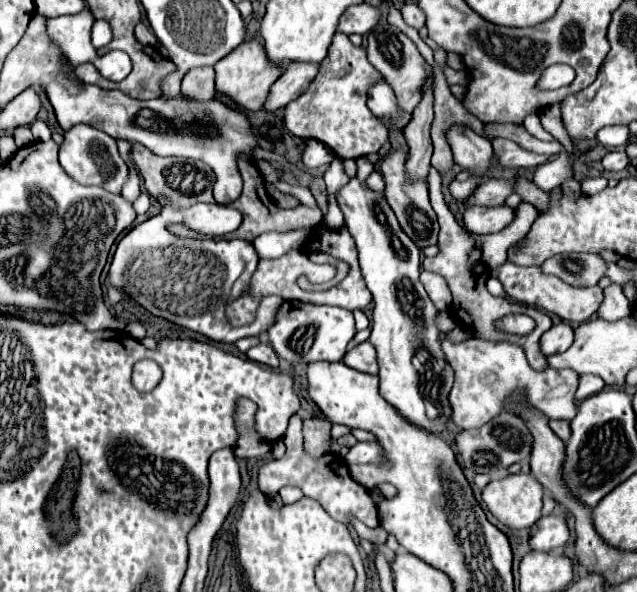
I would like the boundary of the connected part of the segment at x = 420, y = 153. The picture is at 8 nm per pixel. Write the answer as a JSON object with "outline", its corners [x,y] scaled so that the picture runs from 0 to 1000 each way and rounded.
{"outline":[[[678,149],[666,152],[662,172],[647,193],[647,206],[631,220],[637,243],[644,250],[641,270],[637,270],[637,294],[641,294],[641,311],[653,304],[669,304],[672,287],[675,287],[675,264],[678,264],[678,236],[675,236],[675,209],[681,203],[681,186],[678,186],[681,159]]]}

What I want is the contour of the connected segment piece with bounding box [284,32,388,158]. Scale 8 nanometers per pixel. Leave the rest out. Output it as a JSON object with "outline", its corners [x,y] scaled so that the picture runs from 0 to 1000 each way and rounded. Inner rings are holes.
{"outline":[[[527,57],[484,152],[449,179],[446,209],[468,233],[493,233],[518,247],[534,267],[565,267],[593,257],[609,236],[609,216],[575,179],[578,152],[600,125],[584,115],[571,78],[549,74],[543,57]]]}

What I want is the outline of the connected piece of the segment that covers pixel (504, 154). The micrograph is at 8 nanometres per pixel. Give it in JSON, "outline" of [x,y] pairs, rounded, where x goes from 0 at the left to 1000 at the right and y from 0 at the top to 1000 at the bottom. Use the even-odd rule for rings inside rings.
{"outline":[[[776,233],[772,250],[788,284],[841,284],[845,277],[854,277],[863,270],[863,264],[829,257],[794,233]]]}

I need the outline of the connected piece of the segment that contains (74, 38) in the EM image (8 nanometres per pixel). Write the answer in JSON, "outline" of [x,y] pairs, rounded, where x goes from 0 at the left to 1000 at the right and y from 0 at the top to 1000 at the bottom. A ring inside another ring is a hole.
{"outline":[[[129,17],[116,27],[88,27],[75,34],[75,57],[82,71],[88,71],[97,81],[100,98],[113,108],[132,108],[148,105],[154,108],[157,95],[141,68],[141,51],[148,41],[148,27],[141,17]]]}

